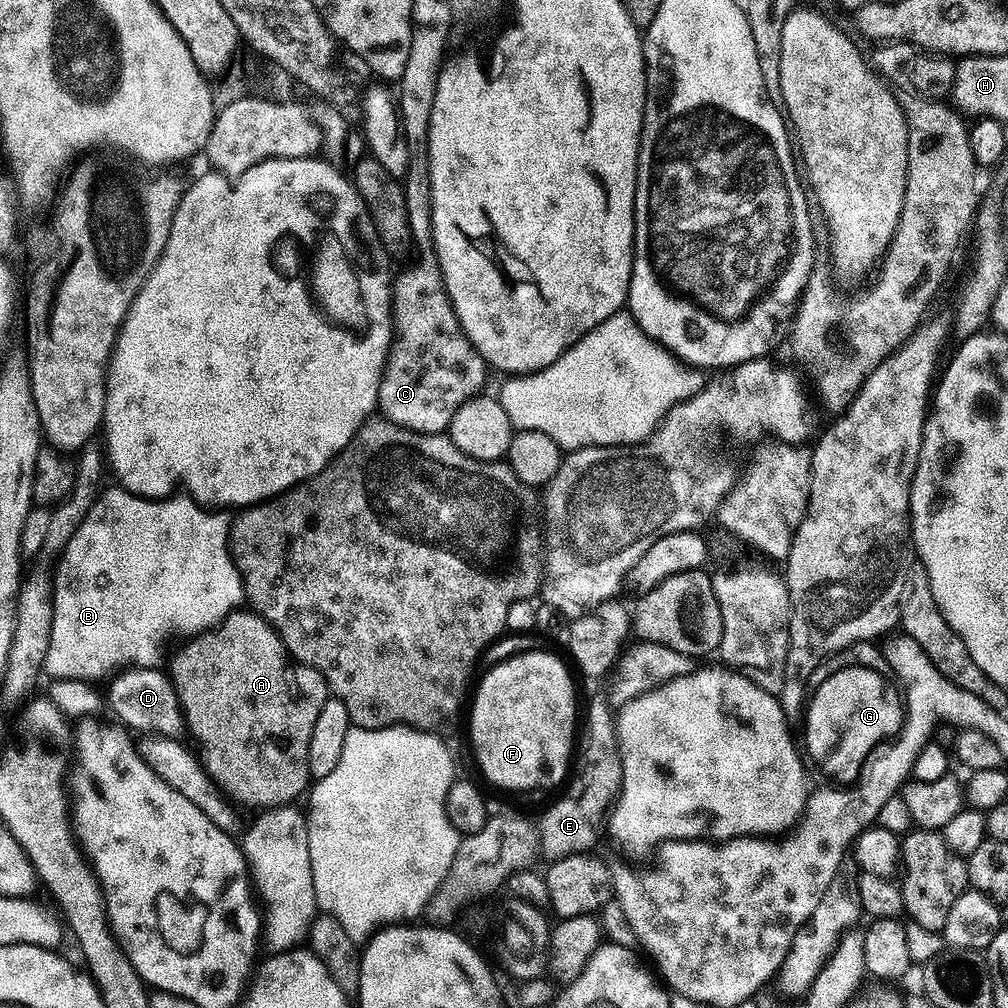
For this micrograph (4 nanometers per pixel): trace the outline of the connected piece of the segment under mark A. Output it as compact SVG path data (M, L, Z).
M251 610L232 612L215 628L185 644L188 645L172 662L170 675L180 694L187 723L204 746L202 763L217 787L234 800L257 810L298 801L296 799L310 788L308 755L314 722L318 722L322 706L330 699L324 673L293 659L271 624Z

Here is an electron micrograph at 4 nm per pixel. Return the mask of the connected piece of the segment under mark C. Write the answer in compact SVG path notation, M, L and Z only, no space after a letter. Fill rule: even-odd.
M420 260L393 279L392 330L392 345L388 347L388 361L384 363L378 390L378 408L383 419L393 420L398 426L409 428L412 432L447 433L448 423L454 418L458 406L483 389L480 387L484 384L486 365L458 322L452 301L444 290L444 277L440 275L439 264L427 264Z

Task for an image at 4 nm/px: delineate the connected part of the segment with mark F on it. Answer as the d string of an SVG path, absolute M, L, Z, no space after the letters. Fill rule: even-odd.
M524 652L521 654L521 656L512 656L509 658L509 660L504 660L501 662L501 664L494 665L493 668L490 669L489 672L481 678L480 685L478 685L477 688L475 685L474 696L476 692L476 701L474 701L472 704L472 748L474 751L476 751L476 760L478 763L480 763L480 768L482 771L484 771L484 776L486 779L489 780L490 783L497 784L497 786L500 788L509 788L509 790L512 792L528 792L531 790L531 788L552 788L555 786L555 784L562 783L561 785L563 785L565 783L564 775L567 774L568 768L570 772L570 761L573 759L574 756L574 748L572 752L572 739L574 739L575 736L577 739L578 736L578 720L576 724L576 688L574 685L572 685L571 674L568 673L569 665L567 663L565 664L566 665L564 665L563 662L560 661L559 658L556 657L555 654L552 652Z

